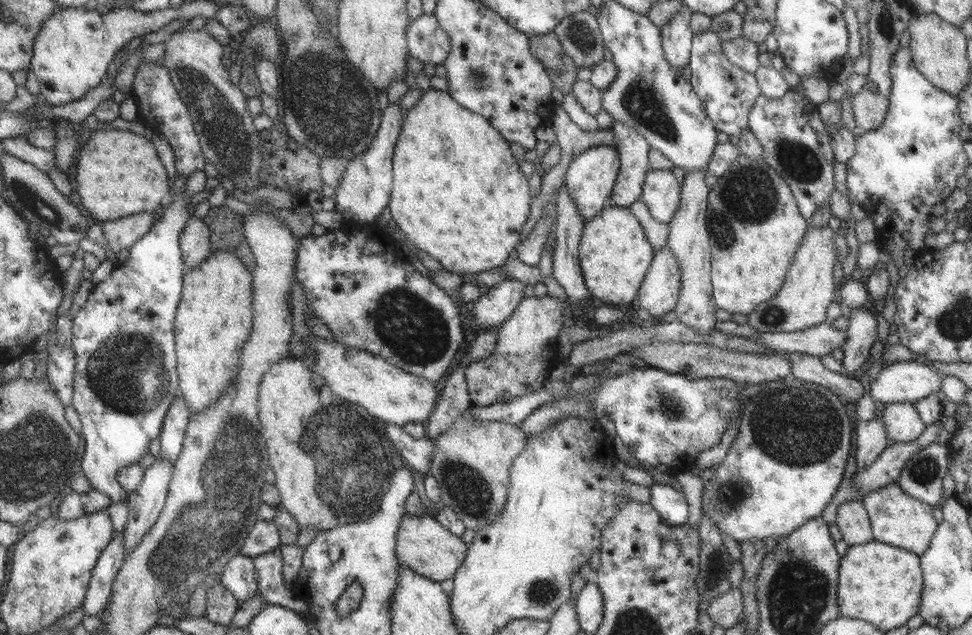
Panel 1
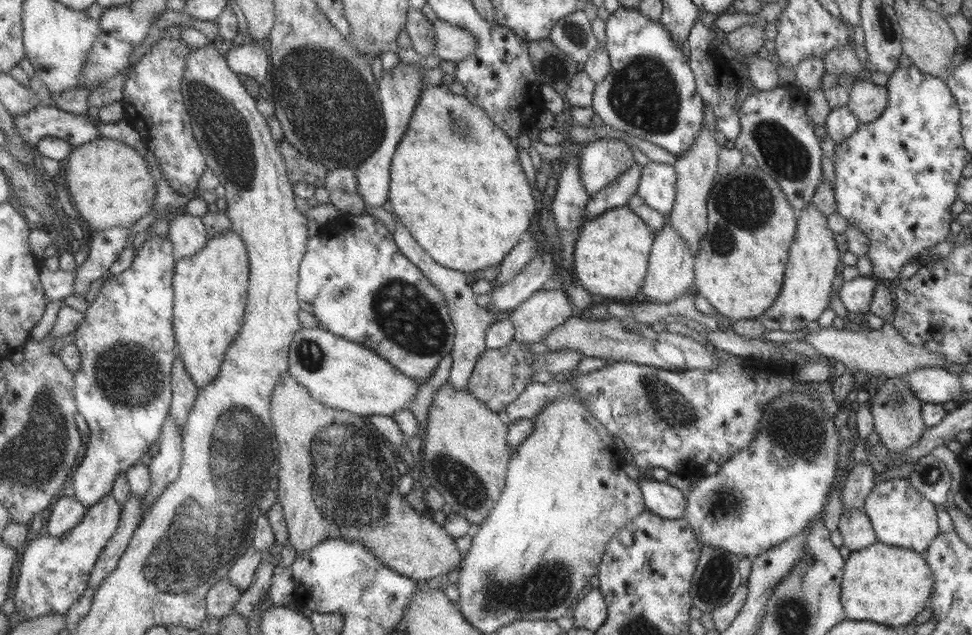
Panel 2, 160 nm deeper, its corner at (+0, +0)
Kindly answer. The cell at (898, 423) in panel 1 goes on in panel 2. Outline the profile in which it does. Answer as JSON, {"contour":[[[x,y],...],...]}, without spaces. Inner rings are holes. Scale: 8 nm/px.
{"contour":[[[903,377],[886,378],[875,390],[871,398],[870,412],[873,420],[873,432],[879,437],[878,445],[883,445],[888,451],[901,453],[921,439],[926,428],[921,418],[921,401],[913,396]]]}

